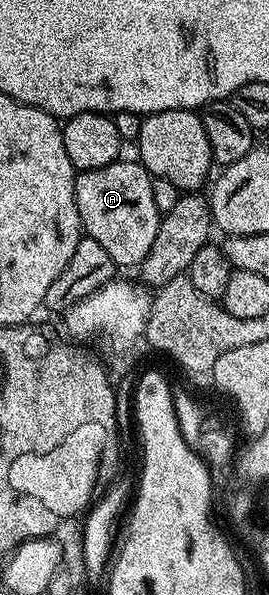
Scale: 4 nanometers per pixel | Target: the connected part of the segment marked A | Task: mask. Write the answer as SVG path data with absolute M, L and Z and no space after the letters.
M118 161L103 165L103 169L76 172L75 205L79 209L82 232L107 249L114 268L140 268L147 253L151 253L162 217L159 209L155 209L155 197L151 194L153 180L154 176L140 161Z

